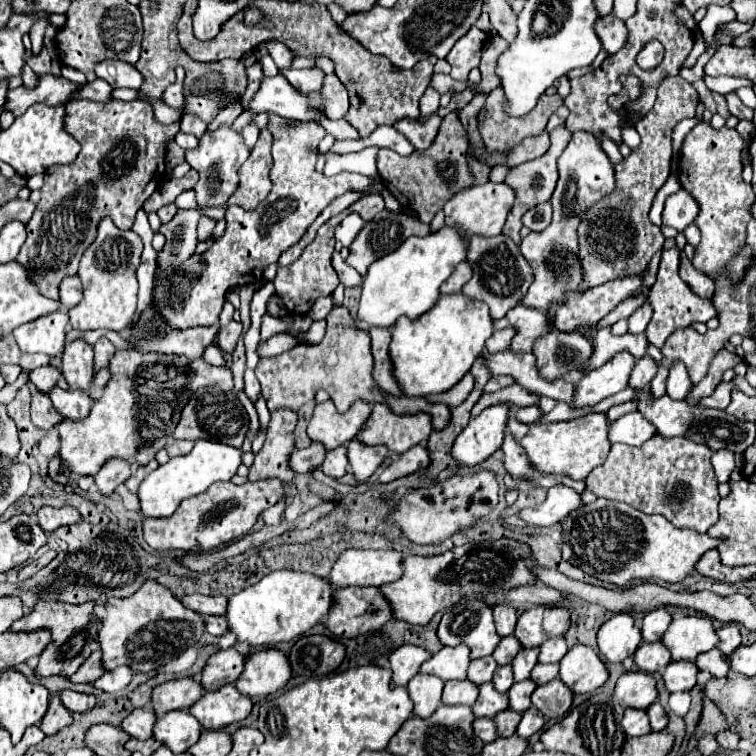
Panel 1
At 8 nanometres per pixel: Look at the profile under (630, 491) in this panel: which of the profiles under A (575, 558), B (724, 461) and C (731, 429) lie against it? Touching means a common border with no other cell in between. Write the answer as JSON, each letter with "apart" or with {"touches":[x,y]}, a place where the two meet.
{"A":{"touches":[652,514]},"B":{"touches":[713,467]},"C":{"touches":[687,438]}}

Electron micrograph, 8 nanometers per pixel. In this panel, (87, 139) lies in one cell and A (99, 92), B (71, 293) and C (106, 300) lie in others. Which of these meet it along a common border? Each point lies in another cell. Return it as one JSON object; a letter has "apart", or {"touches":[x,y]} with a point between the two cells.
{"A":{"touches":[93,100]},"B":{"touches":[61,281]},"C":{"touches":[96,234]}}

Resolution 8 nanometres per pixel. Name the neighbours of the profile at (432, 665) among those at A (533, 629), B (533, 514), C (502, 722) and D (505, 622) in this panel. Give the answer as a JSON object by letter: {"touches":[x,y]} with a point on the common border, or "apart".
{"A":"apart","B":"apart","C":"apart","D":"apart"}

